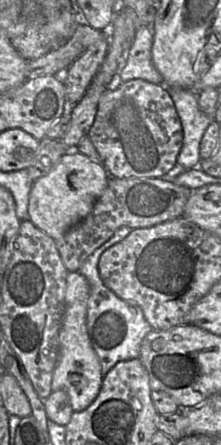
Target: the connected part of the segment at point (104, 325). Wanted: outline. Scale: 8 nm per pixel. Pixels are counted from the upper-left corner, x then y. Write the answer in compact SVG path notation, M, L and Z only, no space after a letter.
M129 227L119 228L114 235L97 248L82 264L78 272L89 282L90 296L87 304L86 326L92 347L100 361L104 377L118 362L139 358L141 344L153 328L146 320L142 309L136 304L118 297L106 287L100 277L98 264L101 255L110 247L122 241L132 231Z

